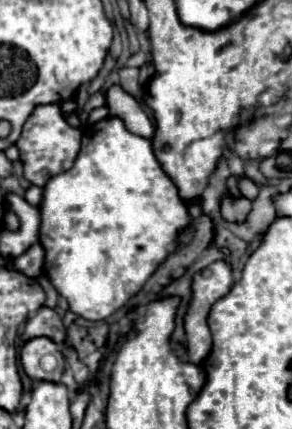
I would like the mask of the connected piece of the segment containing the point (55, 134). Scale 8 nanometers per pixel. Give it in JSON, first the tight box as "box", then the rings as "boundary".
{"box":[16,103,82,187],"boundary":[[[58,103],[38,105],[28,117],[28,121],[24,123],[22,135],[16,141],[16,147],[20,149],[20,161],[24,163],[24,177],[32,185],[44,187],[50,177],[70,169],[80,149],[80,137],[82,137],[82,131],[66,123],[64,113]]]}

